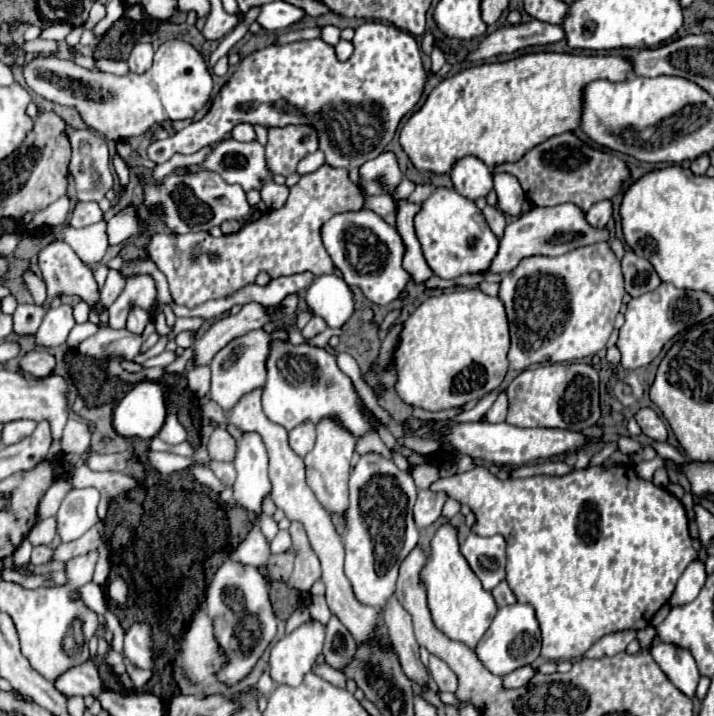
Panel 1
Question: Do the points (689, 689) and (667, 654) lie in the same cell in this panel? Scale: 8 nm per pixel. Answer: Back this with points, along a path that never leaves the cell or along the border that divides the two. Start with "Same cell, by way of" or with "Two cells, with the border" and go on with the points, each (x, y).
Same cell, by way of (678, 672)

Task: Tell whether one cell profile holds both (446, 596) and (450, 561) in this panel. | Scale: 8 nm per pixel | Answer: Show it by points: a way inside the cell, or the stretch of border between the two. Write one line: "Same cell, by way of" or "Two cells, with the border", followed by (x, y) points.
Same cell, by way of (439, 582)

